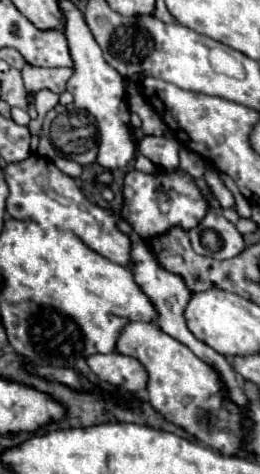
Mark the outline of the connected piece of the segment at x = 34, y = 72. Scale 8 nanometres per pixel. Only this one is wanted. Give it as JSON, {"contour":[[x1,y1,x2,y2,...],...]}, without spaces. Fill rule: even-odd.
{"contour":[[25,65,21,73,23,73,25,89,27,89,27,101,29,101,29,115,31,115,31,119,35,117,33,97,41,89,49,89,49,91,53,91,57,95,63,93,67,79,73,75,71,69,41,69,41,67,33,67,33,65]]}

